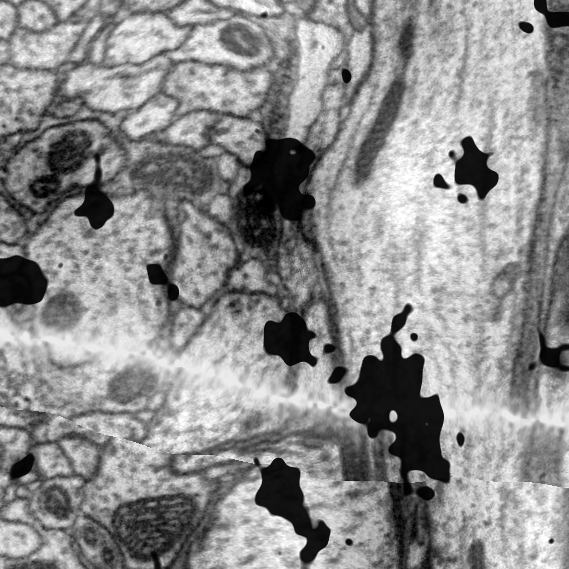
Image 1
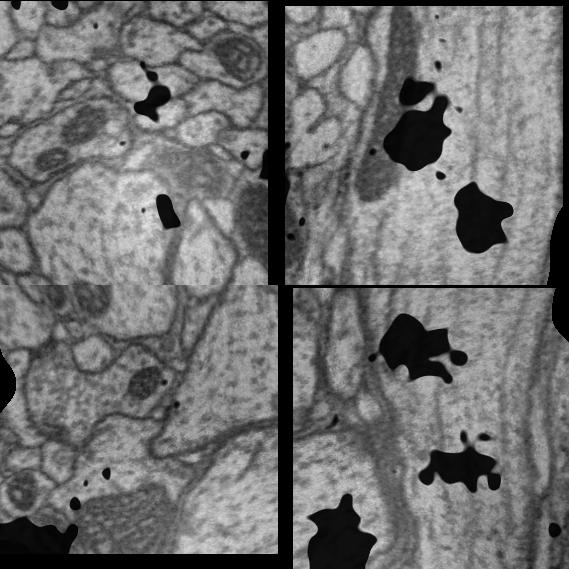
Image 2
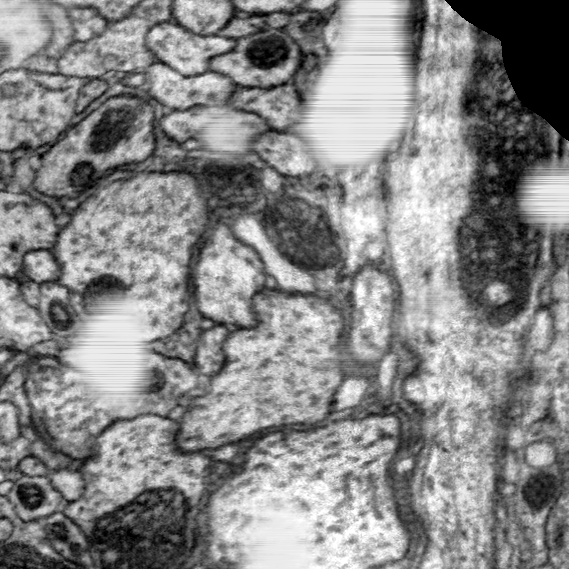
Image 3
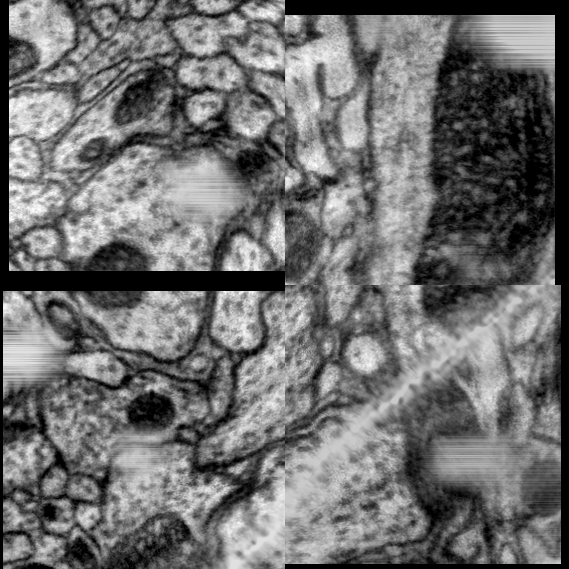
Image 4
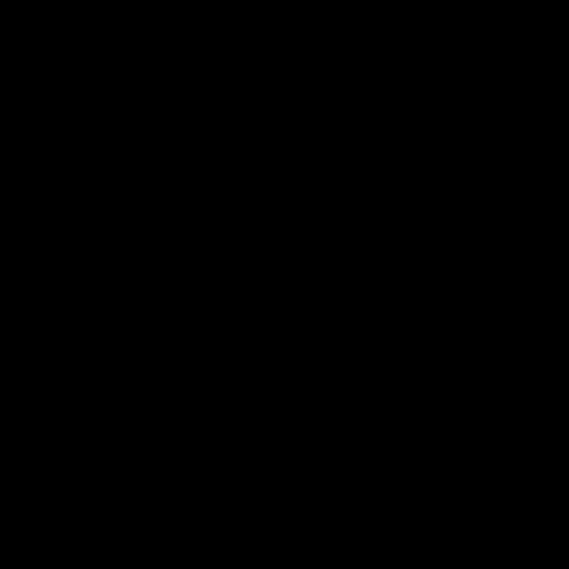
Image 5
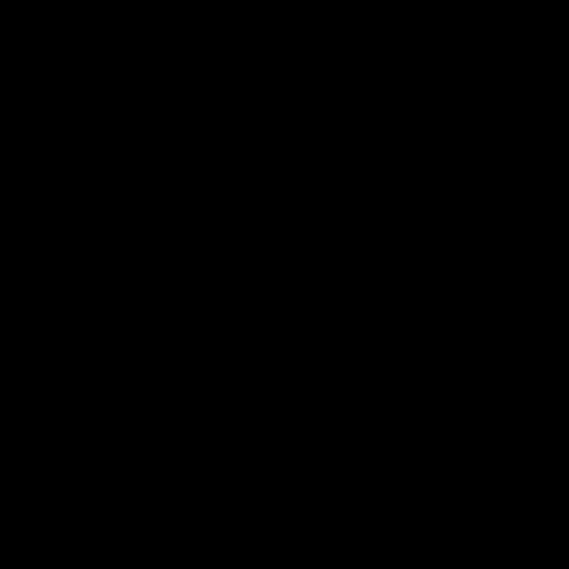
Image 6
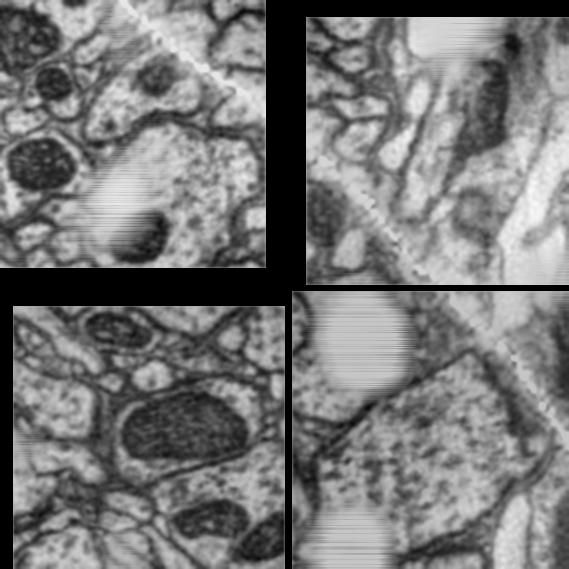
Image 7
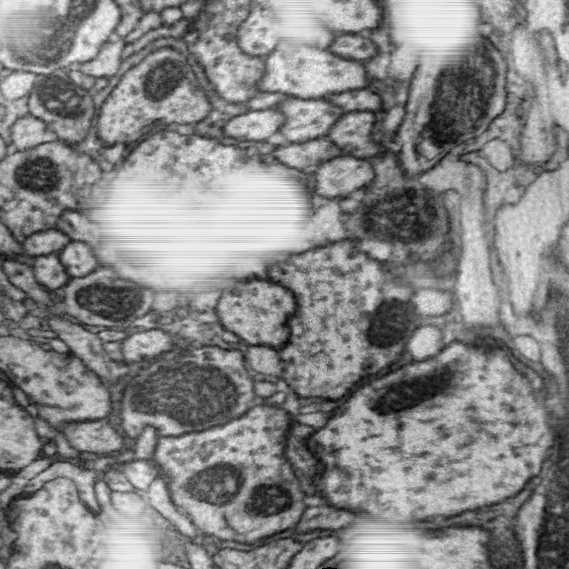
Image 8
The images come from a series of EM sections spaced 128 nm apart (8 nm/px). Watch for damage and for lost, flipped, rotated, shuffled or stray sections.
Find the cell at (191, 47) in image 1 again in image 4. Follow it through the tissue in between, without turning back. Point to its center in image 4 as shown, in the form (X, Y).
(266, 50)

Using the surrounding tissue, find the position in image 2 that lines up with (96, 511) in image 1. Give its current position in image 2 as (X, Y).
(55, 504)

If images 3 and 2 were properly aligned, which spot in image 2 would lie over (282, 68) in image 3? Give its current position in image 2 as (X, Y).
(258, 76)

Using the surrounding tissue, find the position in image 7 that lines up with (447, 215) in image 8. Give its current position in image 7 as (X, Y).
(462, 230)

